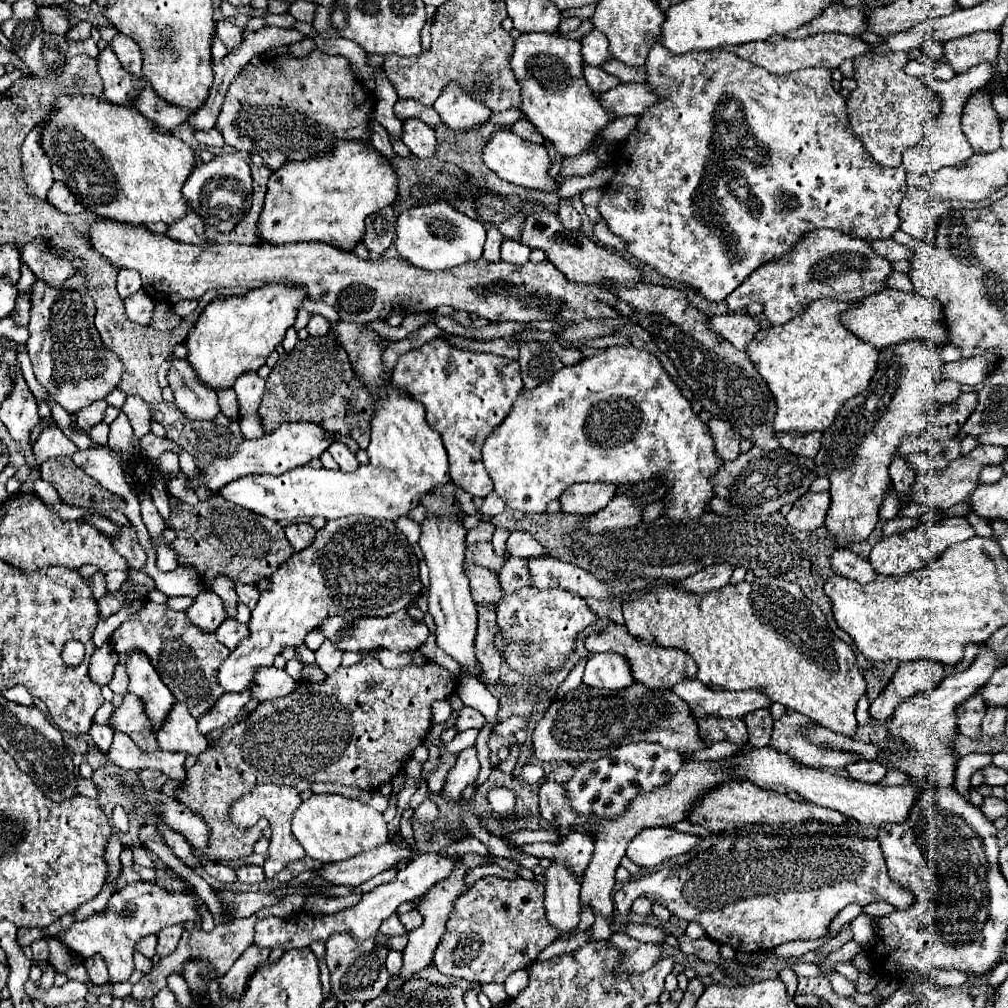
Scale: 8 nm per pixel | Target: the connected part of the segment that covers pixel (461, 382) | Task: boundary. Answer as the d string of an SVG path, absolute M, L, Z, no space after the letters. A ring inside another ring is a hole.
M436 337L428 343L424 343L418 349L410 349L408 353L400 355L394 365L394 387L400 391L406 391L414 401L422 403L426 409L426 421L428 425L440 433L442 443L448 451L450 461L450 475L456 487L462 487L472 497L486 497L492 493L492 479L482 463L482 443L490 431L502 419L506 417L506 411L510 411L516 395L522 391L522 377L520 377L520 365L518 361L512 361L508 357L492 355L492 353L478 353L468 349L456 349L452 347L444 337Z

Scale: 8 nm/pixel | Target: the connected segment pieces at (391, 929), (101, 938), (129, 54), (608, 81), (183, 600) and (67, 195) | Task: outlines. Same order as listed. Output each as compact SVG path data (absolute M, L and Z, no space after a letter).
M394 913L394 915L390 915L390 917L380 925L380 933L382 933L382 935L388 935L388 937L396 937L396 935L404 935L406 929L402 927L398 915Z
M134 881L116 891L106 909L94 913L82 921L74 921L66 931L60 931L56 939L74 955L86 959L102 955L110 971L110 983L124 983L134 971L134 949L136 943L148 935L158 935L168 925L180 925L184 921L202 921L198 909L204 905L202 899L182 893L166 891L164 887L148 881Z
M122 33L112 41L112 51L116 53L116 57L120 59L122 67L134 75L134 77L142 77L142 55L138 51L138 45L132 39L126 39Z
M586 67L584 69L584 79L594 93L604 93L604 91L608 91L608 89L612 89L620 83L612 75L606 75L600 67Z
M186 596L170 597L166 604L175 611L184 611L194 602L194 598Z
M60 181L52 183L48 191L48 201L54 203L54 207L58 207L58 211L62 213L82 213L84 211L82 203L78 203L76 197L70 193L70 189Z

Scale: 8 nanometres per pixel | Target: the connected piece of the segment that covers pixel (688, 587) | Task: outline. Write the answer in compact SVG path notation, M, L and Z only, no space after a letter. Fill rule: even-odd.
M730 565L708 567L706 571L700 571L698 575L692 575L690 579L684 579L676 587L682 589L682 591L686 591L686 593L708 593L708 591L716 591L716 589L722 589L730 581L732 571L734 569Z

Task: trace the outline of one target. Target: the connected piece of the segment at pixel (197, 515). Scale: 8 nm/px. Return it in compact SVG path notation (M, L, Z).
M212 493L206 503L198 503L198 507L186 507L186 503L182 503L180 509L172 511L166 523L178 533L172 547L178 553L180 565L194 567L202 577L204 587L210 587L210 581L218 575L226 575L244 585L254 585L260 579L270 579L274 571L294 555L294 547L288 543L284 527L278 521L234 507L216 493Z

